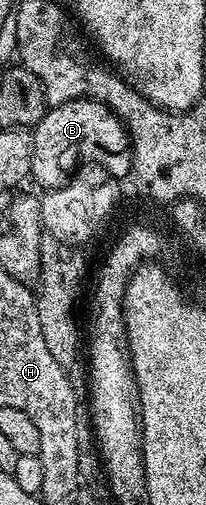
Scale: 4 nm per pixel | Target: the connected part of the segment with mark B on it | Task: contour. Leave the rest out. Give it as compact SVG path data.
M72 100L54 104L31 131L31 176L42 184L42 189L60 188L62 184L69 183L76 173L73 171L80 164L98 164L101 168L109 168L108 175L113 178L128 177L132 173L133 145L129 143L129 131L121 119L98 100Z

